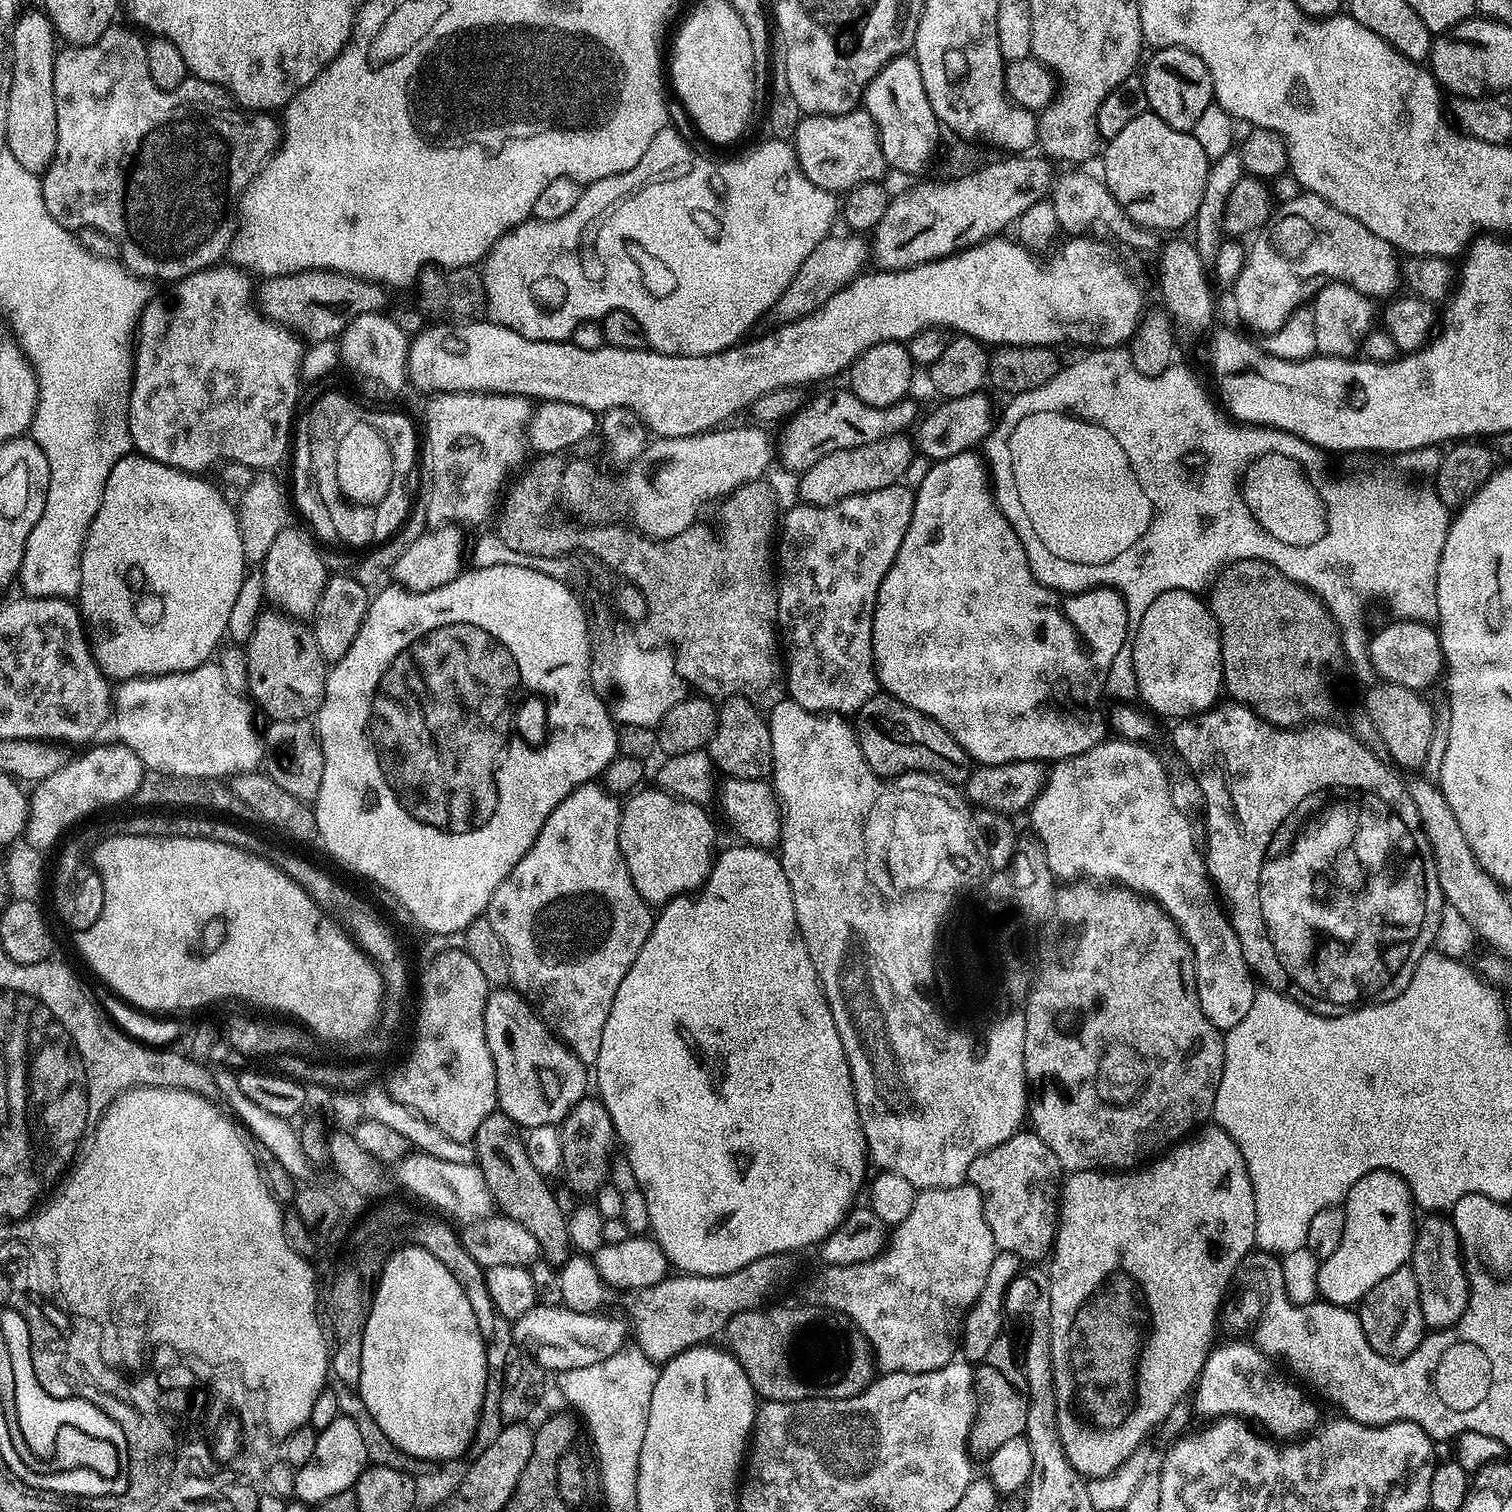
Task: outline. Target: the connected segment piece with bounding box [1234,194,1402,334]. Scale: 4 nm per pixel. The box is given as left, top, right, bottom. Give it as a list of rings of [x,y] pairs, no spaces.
[[[1299,194],[1280,205],[1268,223],[1255,233],[1252,248],[1250,244],[1244,257],[1242,274],[1234,285],[1236,312],[1254,331],[1261,334],[1278,331],[1293,311],[1311,301],[1322,285],[1330,284],[1333,280],[1354,286],[1354,290],[1369,298],[1391,297],[1397,291],[1395,288],[1401,287],[1402,264],[1396,249],[1390,246],[1390,242],[1378,238],[1378,234],[1370,234],[1370,230],[1366,230],[1358,218],[1342,214],[1342,210],[1330,206],[1330,202],[1311,194]]]

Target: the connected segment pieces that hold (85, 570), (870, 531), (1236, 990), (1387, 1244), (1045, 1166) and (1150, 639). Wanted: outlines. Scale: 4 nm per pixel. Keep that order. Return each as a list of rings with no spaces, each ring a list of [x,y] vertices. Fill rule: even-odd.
[[[139,454],[122,457],[110,470],[110,478],[106,478],[106,490],[102,490],[102,502],[98,506],[98,514],[94,514],[94,522],[90,522],[88,537],[84,539],[84,549],[80,555],[80,594],[78,607],[84,618],[84,626],[88,633],[88,642],[92,645],[92,653],[98,666],[112,682],[134,680],[137,676],[165,676],[171,672],[189,672],[198,666],[209,663],[214,653],[221,647],[220,639],[232,620],[232,611],[240,600],[240,591],[244,588],[244,546],[240,533],[240,522],[237,509],[229,512],[212,512],[212,492],[217,485],[212,482],[200,484],[199,475],[182,472],[162,462],[154,462]]]
[[[899,482],[886,486],[885,489],[872,490],[852,497],[842,498],[832,505],[812,505],[797,502],[783,513],[782,523],[778,528],[778,587],[776,590],[776,623],[778,636],[782,641],[782,656],[786,661],[786,692],[798,706],[817,714],[855,714],[870,697],[877,695],[878,681],[876,665],[872,662],[872,627],[874,626],[874,610],[878,598],[878,586],[882,586],[882,578],[886,578],[886,570],[894,562],[898,554],[898,546],[902,546],[902,538],[906,538],[906,530],[910,526],[910,518],[914,514],[916,493],[905,484]]]
[[[1105,738],[1098,746],[1082,754],[1055,761],[1043,788],[1031,804],[1031,814],[1035,839],[1044,847],[1053,877],[1064,879],[1064,882],[1079,881],[1079,876],[1089,876],[1092,882],[1112,880],[1108,882],[1151,898],[1176,922],[1185,942],[1192,947],[1192,956],[1196,960],[1196,989],[1206,1018],[1221,1030],[1238,1026],[1238,1022],[1246,1018],[1250,1002],[1254,1002],[1258,991],[1257,981],[1214,891],[1205,857],[1201,849],[1200,852],[1196,849],[1192,824],[1180,813],[1172,797],[1168,772],[1148,746],[1130,740]]]
[[[1374,1170],[1350,1186],[1343,1208],[1344,1229],[1336,1249],[1319,1261],[1316,1291],[1329,1304],[1356,1306],[1386,1274],[1409,1263],[1417,1229],[1412,1222],[1414,1201],[1407,1182],[1398,1174]]]
[[[1021,1130],[1006,1142],[978,1154],[974,1162],[970,1162],[967,1183],[972,1184],[978,1194],[982,1194],[982,1210],[986,1214],[986,1226],[990,1226],[990,1234],[994,1234],[997,1249],[1009,1252],[1021,1262],[1040,1260],[1051,1253],[1056,1243],[1056,1225],[1058,1223],[1058,1201],[1062,1187],[1062,1169],[1058,1158],[1054,1158],[1054,1150],[1042,1142],[1035,1132]]]
[[[1166,590],[1166,594],[1158,594],[1158,598],[1150,602],[1146,614],[1142,614],[1137,637],[1133,639],[1133,668],[1137,675],[1139,703],[1157,717],[1173,716],[1173,721],[1179,722],[1217,707],[1221,699],[1219,696],[1220,692],[1222,696],[1224,688],[1224,663],[1220,627],[1211,607],[1205,601],[1203,604],[1200,599],[1195,592]]]

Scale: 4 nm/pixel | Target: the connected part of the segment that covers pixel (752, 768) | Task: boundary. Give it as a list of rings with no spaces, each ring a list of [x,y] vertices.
[[[731,696],[719,705],[714,738],[706,751],[725,777],[768,780],[772,775],[772,743],[765,713],[741,696]]]

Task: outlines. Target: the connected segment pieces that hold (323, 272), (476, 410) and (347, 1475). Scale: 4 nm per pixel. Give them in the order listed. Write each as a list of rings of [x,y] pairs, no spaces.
[[[329,268],[291,272],[288,276],[265,279],[263,283],[265,284],[260,292],[258,290],[259,299],[260,296],[264,299],[263,311],[273,320],[297,330],[312,342],[339,337],[354,318],[371,312],[384,312],[384,303],[388,300],[387,294],[384,293],[387,292],[385,285]]]
[[[442,392],[429,400],[432,401],[424,412],[425,424],[422,424],[422,476],[424,472],[428,479],[428,493],[423,493],[422,499],[426,502],[428,528],[491,521],[506,485],[529,459],[533,401],[527,396],[511,396],[506,392]]]
[[[340,1414],[330,1426],[318,1432],[316,1445],[304,1465],[295,1469],[295,1499],[304,1501],[309,1506],[321,1504],[334,1494],[342,1494],[347,1488],[355,1489],[356,1479],[369,1467],[366,1445],[362,1443],[362,1434],[358,1434],[358,1426],[350,1422],[350,1418]]]

